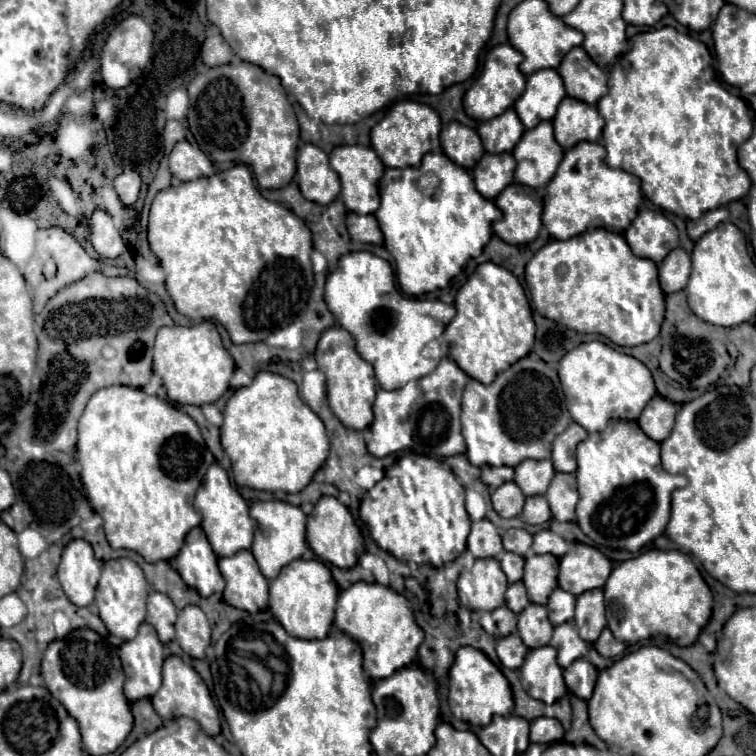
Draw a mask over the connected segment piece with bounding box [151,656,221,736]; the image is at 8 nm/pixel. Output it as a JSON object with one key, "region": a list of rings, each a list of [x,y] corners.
{"region":[[[167,656],[165,664],[163,664],[163,686],[159,688],[159,692],[151,698],[155,712],[161,718],[177,718],[177,716],[189,716],[193,720],[197,720],[201,724],[201,728],[209,734],[209,736],[217,736],[221,732],[219,726],[219,712],[217,706],[211,700],[209,688],[203,682],[203,678],[195,672],[195,668],[187,662],[183,662],[183,658],[179,656]]]}

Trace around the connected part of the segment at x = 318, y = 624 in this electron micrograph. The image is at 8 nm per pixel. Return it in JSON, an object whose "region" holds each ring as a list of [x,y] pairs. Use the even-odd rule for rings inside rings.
{"region":[[[293,560],[269,584],[269,608],[283,628],[297,638],[325,638],[333,624],[339,586],[321,560]]]}

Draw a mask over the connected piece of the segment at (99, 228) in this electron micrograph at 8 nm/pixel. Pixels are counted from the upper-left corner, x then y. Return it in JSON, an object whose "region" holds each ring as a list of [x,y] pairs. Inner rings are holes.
{"region":[[[95,210],[89,220],[89,240],[101,258],[117,258],[123,252],[123,238],[105,210]]]}

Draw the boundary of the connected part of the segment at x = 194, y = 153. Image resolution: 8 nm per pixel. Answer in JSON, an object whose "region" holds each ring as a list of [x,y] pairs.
{"region":[[[187,140],[177,142],[175,148],[171,150],[169,170],[181,182],[189,182],[189,180],[197,180],[201,176],[215,174],[215,168],[213,168],[211,160],[207,158],[207,154],[203,150],[199,150],[197,146],[189,144]]]}

